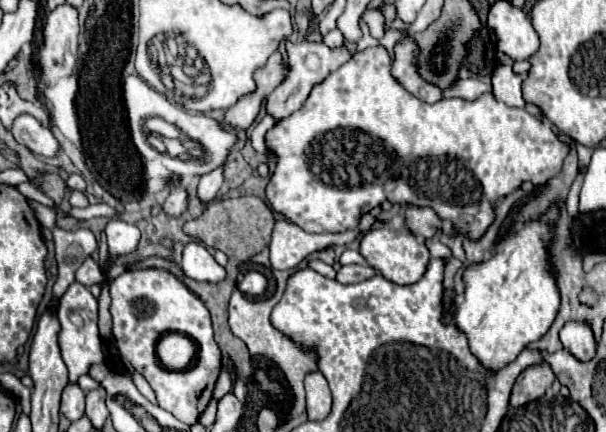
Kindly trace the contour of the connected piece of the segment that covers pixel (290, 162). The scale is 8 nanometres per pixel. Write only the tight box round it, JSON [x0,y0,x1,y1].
[266,46,568,240]

